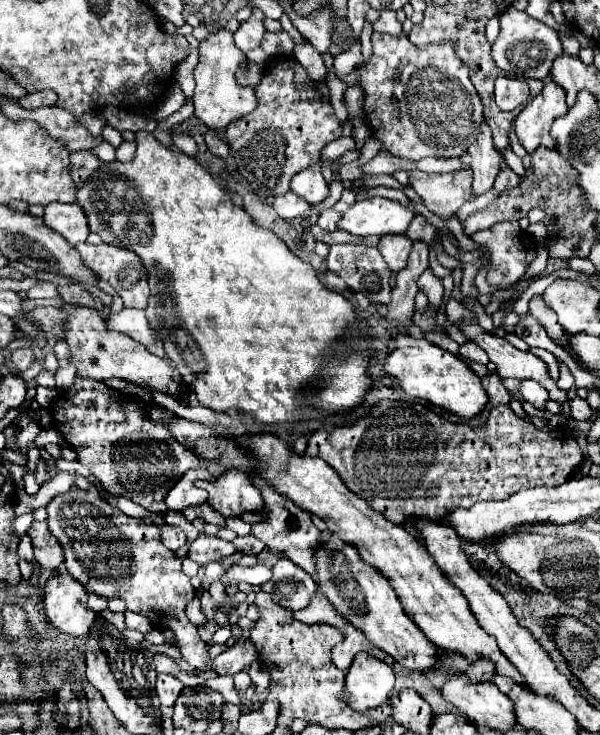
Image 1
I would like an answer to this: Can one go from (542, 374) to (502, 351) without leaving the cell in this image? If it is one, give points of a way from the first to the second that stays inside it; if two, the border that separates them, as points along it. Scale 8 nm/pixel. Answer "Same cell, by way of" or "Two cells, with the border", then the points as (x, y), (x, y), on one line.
Same cell, by way of (515, 361)

